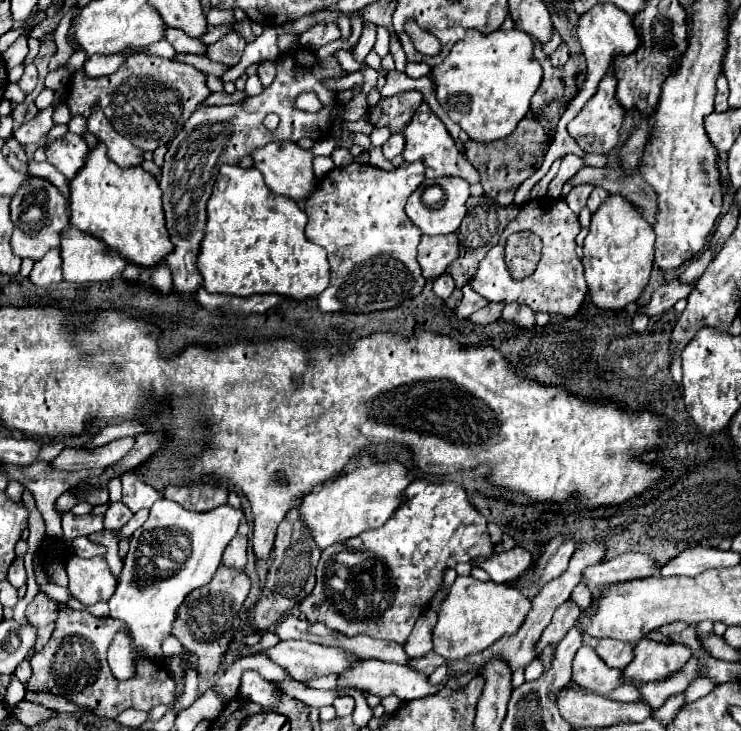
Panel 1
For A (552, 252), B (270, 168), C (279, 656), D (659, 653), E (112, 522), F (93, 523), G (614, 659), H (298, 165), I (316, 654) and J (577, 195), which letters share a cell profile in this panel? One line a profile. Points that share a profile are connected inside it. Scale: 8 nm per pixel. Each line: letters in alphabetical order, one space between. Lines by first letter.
A
B H
C I
D
E
F
G
J

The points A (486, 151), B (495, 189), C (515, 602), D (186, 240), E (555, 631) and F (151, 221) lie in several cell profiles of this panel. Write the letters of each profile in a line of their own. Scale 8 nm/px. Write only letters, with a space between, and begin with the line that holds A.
A B
C
D
E
F

